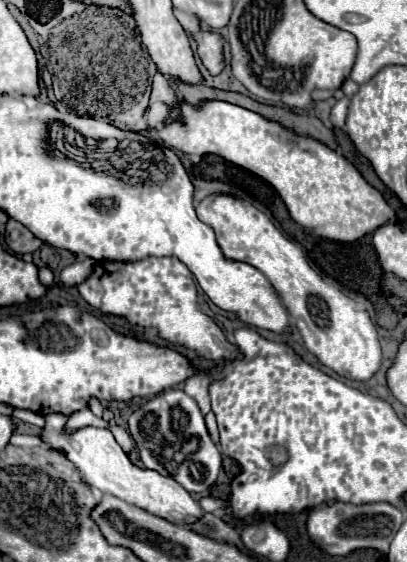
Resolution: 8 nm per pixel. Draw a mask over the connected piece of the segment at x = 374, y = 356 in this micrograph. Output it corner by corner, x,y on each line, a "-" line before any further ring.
210,195
196,203
196,215
202,219
202,223
214,229
218,245
226,259
250,263
266,275
294,317
296,329
302,333
308,351
314,353
322,365
330,367
342,377
356,381
366,381
378,371
382,351
370,315
366,311
360,311
356,307
356,301
346,297
340,289
328,285
308,265
302,247
286,239
260,209
232,195

